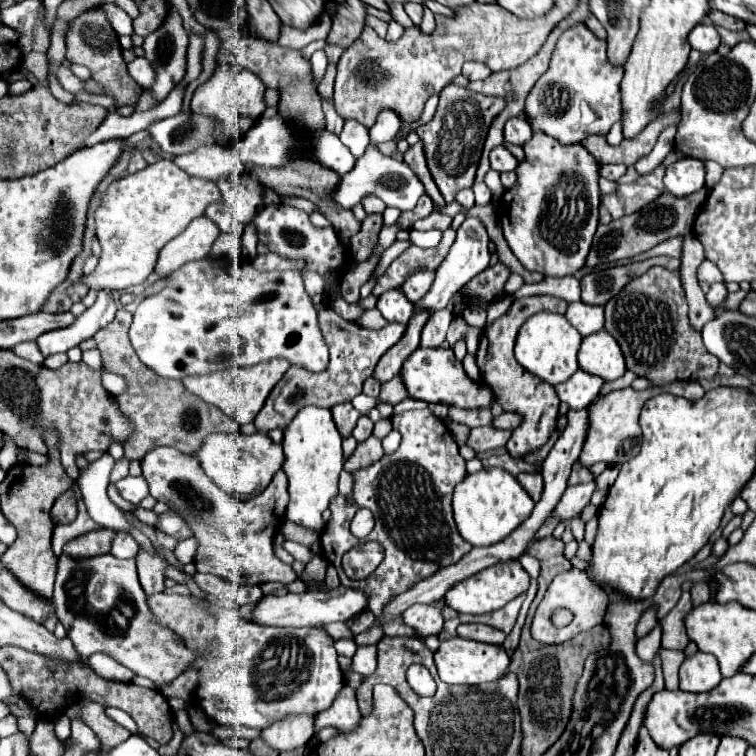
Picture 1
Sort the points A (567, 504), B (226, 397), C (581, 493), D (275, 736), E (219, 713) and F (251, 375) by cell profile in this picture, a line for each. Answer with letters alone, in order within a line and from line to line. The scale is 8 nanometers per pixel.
A C
B F
D
E

